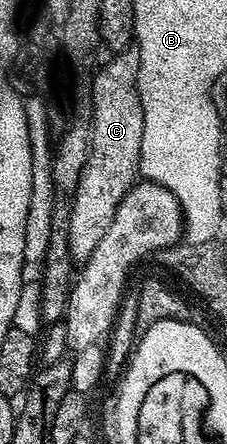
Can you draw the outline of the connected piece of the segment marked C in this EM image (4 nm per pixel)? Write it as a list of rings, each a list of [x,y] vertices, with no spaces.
[[[132,45],[116,54],[115,63],[99,75],[95,92],[89,104],[89,146],[85,169],[77,185],[77,193],[71,198],[69,213],[69,253],[72,264],[82,265],[93,257],[93,249],[109,229],[117,205],[130,187],[135,186],[139,175],[141,157],[141,133],[145,129],[145,117],[141,109],[141,97],[137,89],[139,49]]]

